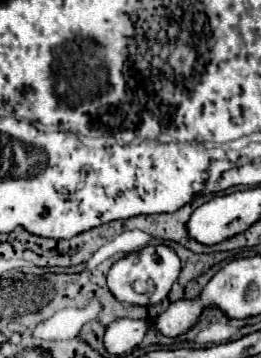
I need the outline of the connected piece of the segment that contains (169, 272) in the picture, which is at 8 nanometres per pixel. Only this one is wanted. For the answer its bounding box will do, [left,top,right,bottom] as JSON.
[108,246,180,306]

